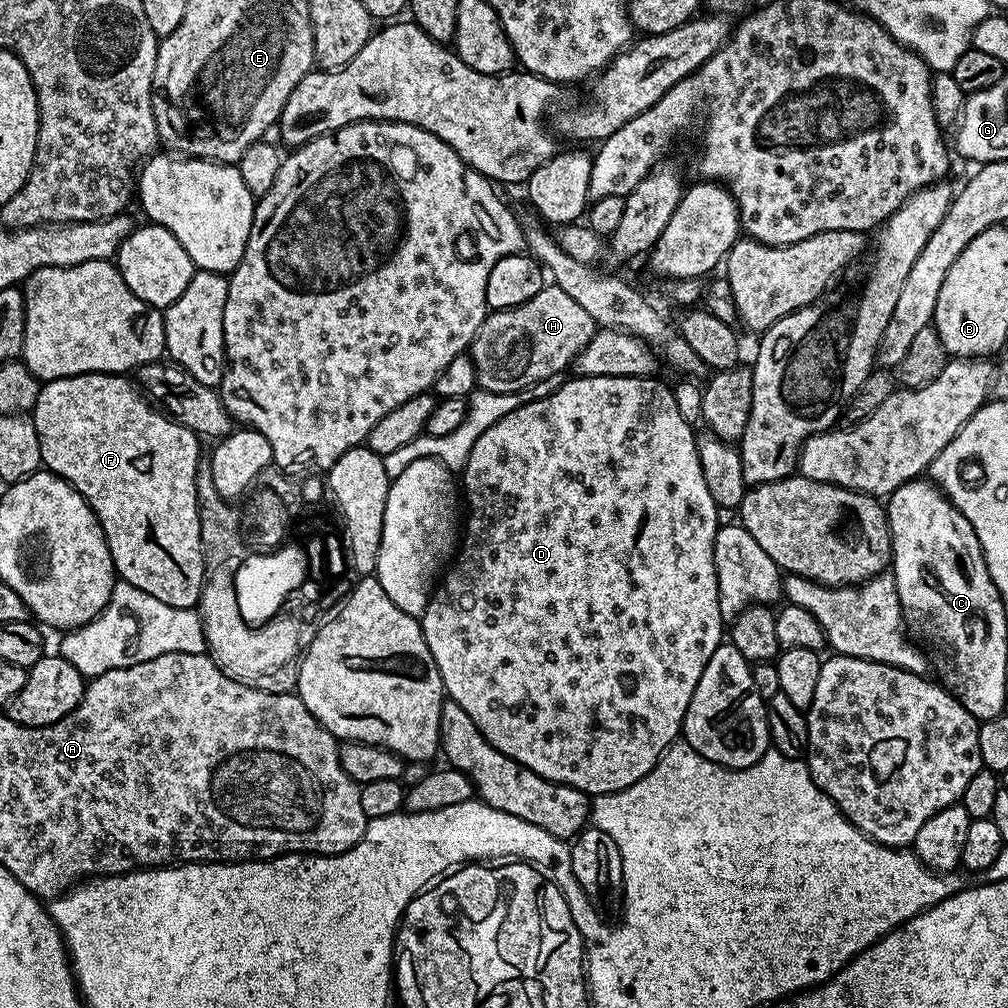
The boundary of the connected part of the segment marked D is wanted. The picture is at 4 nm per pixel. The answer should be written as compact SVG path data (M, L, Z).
M577 376L568 378L561 383L558 390L554 390L549 396L543 396L537 400L531 400L528 404L517 403L510 410L510 414L497 416L492 423L474 442L470 450L470 458L462 469L462 500L466 505L466 519L462 524L462 543L451 561L450 567L443 573L442 579L437 583L433 593L428 597L428 605L423 616L419 617L420 629L424 632L426 646L430 646L430 654L434 654L434 662L438 666L438 674L442 674L444 691L447 699L458 702L470 718L482 730L482 734L502 754L514 758L522 766L534 770L547 780L553 780L559 784L568 784L579 792L588 793L589 797L606 795L610 792L621 791L633 786L653 766L659 762L669 746L681 735L686 710L690 706L690 698L694 698L694 686L698 686L698 678L702 678L702 670L706 670L706 662L710 662L710 654L722 643L723 634L726 632L726 621L720 616L718 610L718 578L714 570L714 538L718 527L718 509L714 498L710 498L710 489L706 487L706 478L702 478L702 466L698 458L696 442L697 433L692 433L693 425L682 418L675 402L675 394L671 387L663 384L657 378L645 378L643 376Z

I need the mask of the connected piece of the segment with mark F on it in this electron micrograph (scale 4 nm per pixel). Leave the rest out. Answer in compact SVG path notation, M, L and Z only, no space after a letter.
M87 372L86 374L47 381L41 387L38 402L32 407L30 413L34 422L34 430L38 430L40 458L47 471L60 476L67 484L73 484L78 490L78 494L82 494L84 501L94 510L94 514L104 531L104 537L116 567L117 577L123 583L138 586L138 590L146 590L146 594L158 598L158 602L166 602L166 606L196 608L199 605L200 592L203 590L204 584L204 554L200 545L199 504L196 497L196 476L202 471L202 464L200 464L202 440L195 432L179 424L171 415L153 407L143 391L133 381L132 385L128 379L129 377L124 374Z

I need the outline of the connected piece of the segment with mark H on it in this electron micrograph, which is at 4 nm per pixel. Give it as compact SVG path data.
M549 283L522 306L489 311L470 345L476 383L486 392L518 394L540 380L560 376L597 330L594 318L566 290Z

